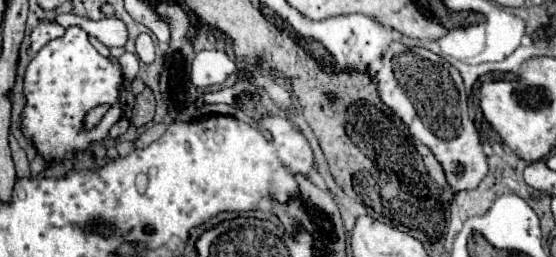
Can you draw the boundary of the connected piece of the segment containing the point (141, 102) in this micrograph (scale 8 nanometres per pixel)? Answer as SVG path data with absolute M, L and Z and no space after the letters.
M144 87L144 91L136 97L136 103L134 103L130 121L136 127L142 127L142 125L150 123L152 117L154 117L154 93L152 93L150 87Z

